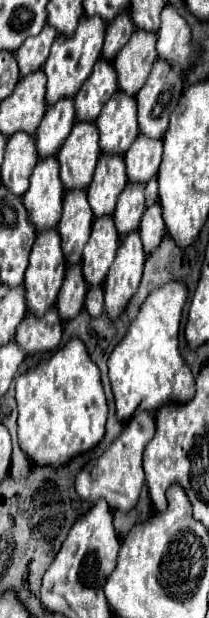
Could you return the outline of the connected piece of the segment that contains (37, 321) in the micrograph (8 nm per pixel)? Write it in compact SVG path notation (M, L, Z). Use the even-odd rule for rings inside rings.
M50 308L50 312L40 318L26 314L16 330L16 344L30 356L54 350L60 344L60 338L62 320L54 308Z

